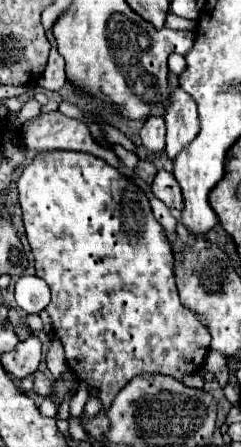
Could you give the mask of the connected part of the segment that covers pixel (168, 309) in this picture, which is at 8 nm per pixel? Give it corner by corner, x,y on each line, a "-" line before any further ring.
57,150
57,152
41,152
37,154
21,172
17,180
17,190
19,190
19,204
23,210
23,222
25,222
25,234
31,244
31,252
35,258
35,276
47,282
51,288
51,302
45,308
47,314
51,316
53,322
53,332
59,336
65,348
65,358
69,370
83,380
87,376
89,386
99,388
99,400
103,402
103,408
107,410
117,392
135,376
145,374
145,372
159,372
159,374
169,374
177,380
181,380
183,374
187,372
197,372
199,366
203,366
211,342
211,334
207,328
197,320
197,314
193,314
189,308
183,308
177,296
175,288
175,278
173,278
173,252
167,240
167,234
163,226
153,218
153,212
149,208
147,196
139,190
139,206
131,206
129,196
133,194
129,180
113,166
109,166
105,160
85,154
85,152
69,152
69,150

